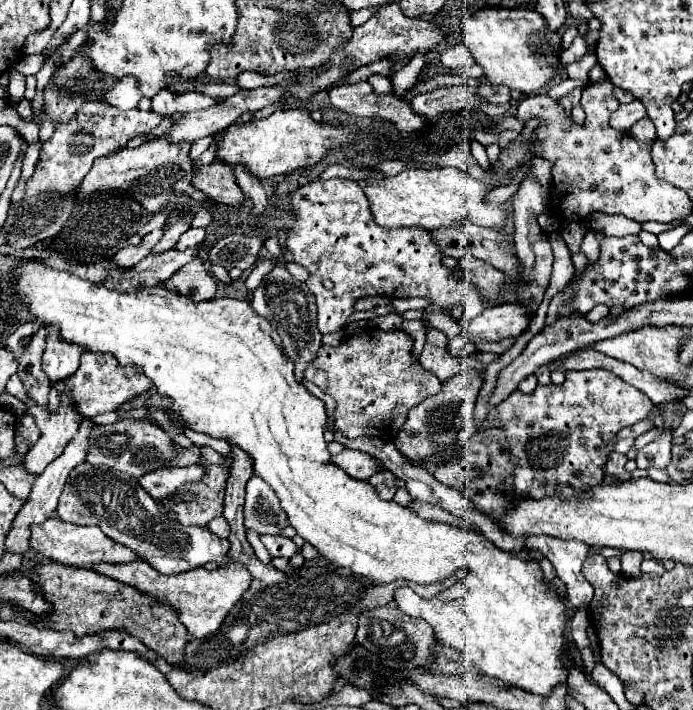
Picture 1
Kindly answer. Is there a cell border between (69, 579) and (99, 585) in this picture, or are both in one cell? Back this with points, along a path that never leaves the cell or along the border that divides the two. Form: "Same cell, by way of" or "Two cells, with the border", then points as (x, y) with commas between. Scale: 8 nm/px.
Same cell, by way of (84, 581)

